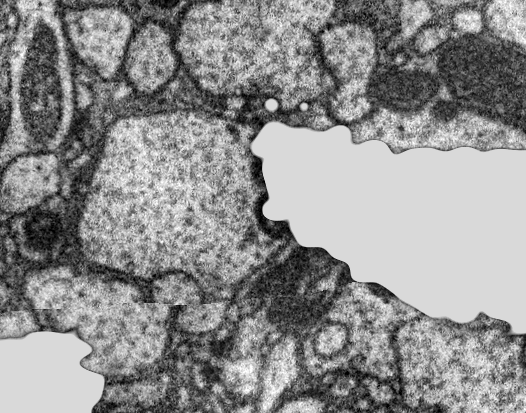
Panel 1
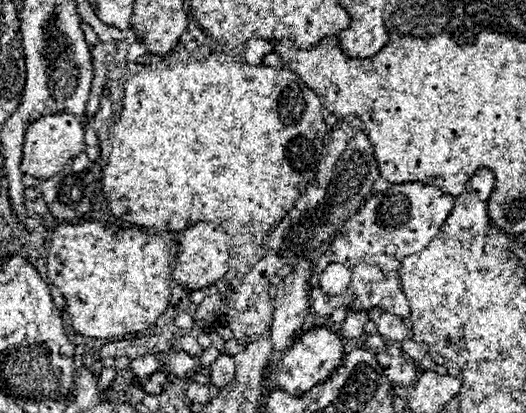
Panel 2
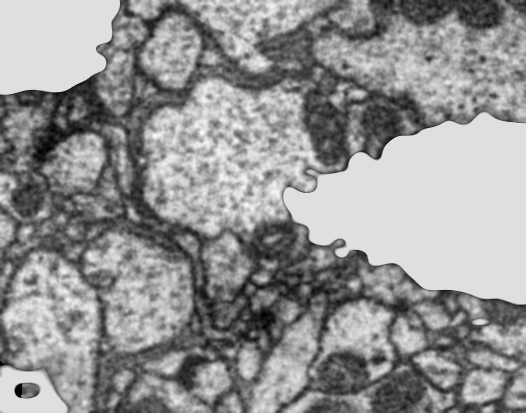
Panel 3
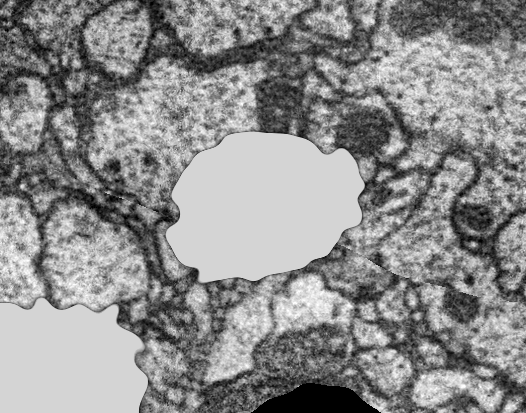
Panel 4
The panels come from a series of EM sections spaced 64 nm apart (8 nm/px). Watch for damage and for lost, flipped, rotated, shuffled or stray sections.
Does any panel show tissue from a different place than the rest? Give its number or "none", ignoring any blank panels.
none

